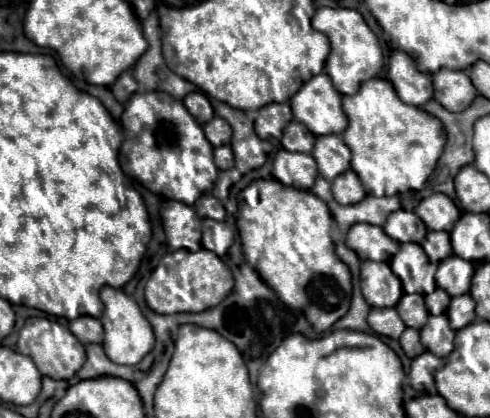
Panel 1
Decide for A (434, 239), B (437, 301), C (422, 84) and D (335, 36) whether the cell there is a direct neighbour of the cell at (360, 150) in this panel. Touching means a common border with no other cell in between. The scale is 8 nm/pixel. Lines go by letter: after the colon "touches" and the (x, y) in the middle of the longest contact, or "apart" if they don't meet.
A: apart
B: apart
C: touches (399, 97)
D: touches (359, 86)

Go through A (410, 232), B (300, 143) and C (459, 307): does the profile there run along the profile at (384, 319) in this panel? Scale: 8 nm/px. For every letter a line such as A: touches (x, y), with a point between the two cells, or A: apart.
A: apart
B: apart
C: apart

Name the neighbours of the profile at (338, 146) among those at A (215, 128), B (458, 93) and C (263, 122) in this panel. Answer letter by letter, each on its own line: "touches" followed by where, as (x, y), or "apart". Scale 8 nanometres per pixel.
A: apart
B: apart
C: apart

